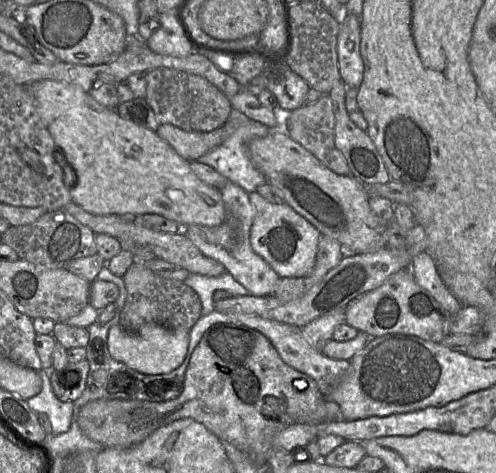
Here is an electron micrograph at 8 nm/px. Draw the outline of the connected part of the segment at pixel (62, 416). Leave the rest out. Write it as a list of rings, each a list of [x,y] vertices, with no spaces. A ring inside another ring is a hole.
[[[42,368],[38,373],[42,379],[42,390],[37,396],[26,400],[27,404],[37,414],[45,414],[49,418],[54,435],[66,433],[71,427],[74,402],[62,402],[56,397],[52,389],[49,373],[46,369]]]

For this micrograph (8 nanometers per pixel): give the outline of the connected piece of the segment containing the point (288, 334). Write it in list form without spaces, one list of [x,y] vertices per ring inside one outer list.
[[[236,313],[229,315],[238,323],[248,325],[265,335],[287,365],[307,374],[316,381],[323,396],[327,396],[330,393],[350,366],[350,360],[332,359],[323,355],[320,350],[313,348],[305,339],[302,327],[262,318],[255,314]]]

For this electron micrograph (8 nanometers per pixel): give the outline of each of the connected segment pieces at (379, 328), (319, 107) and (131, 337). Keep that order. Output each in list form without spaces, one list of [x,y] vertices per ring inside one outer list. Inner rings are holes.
[[[409,268],[393,273],[379,287],[354,299],[345,309],[344,322],[371,338],[387,334],[414,335],[441,343],[451,333],[451,318],[435,298],[415,281]]]
[[[323,94],[315,103],[302,105],[286,113],[286,130],[293,140],[311,152],[330,170],[339,175],[350,175],[350,168],[344,155],[335,146],[335,115],[333,102],[328,94]]]
[[[156,323],[145,324],[137,331],[130,332],[118,324],[109,329],[107,344],[113,359],[137,372],[147,375],[167,374],[184,362],[189,346],[189,332]]]

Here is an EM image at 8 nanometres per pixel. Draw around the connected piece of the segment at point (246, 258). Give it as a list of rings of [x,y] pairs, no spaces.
[[[229,181],[220,189],[225,207],[225,219],[214,227],[200,225],[182,226],[180,234],[184,234],[207,257],[219,261],[234,279],[242,284],[248,293],[254,296],[272,296],[280,276],[250,245],[250,230],[254,219],[254,207],[249,194],[239,185]]]

